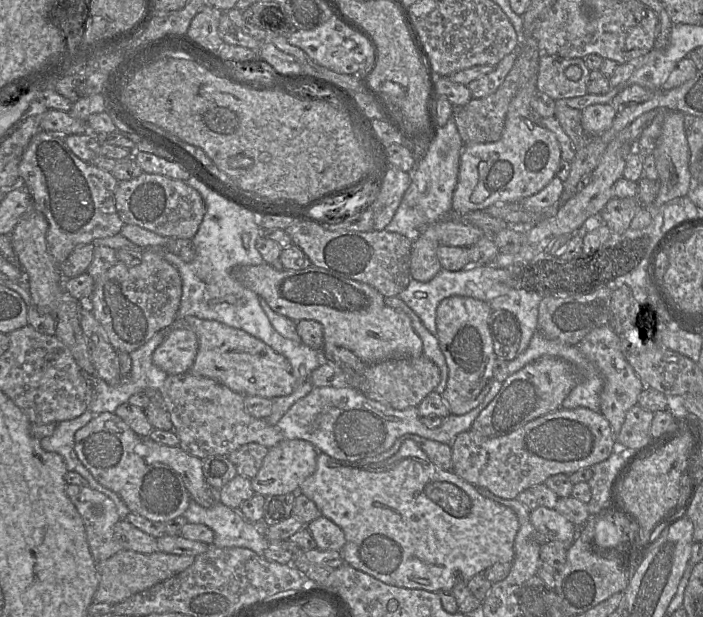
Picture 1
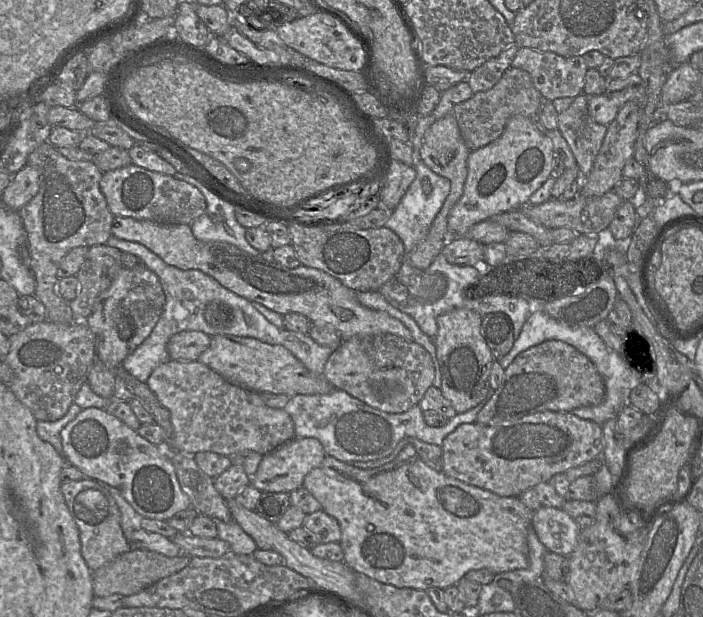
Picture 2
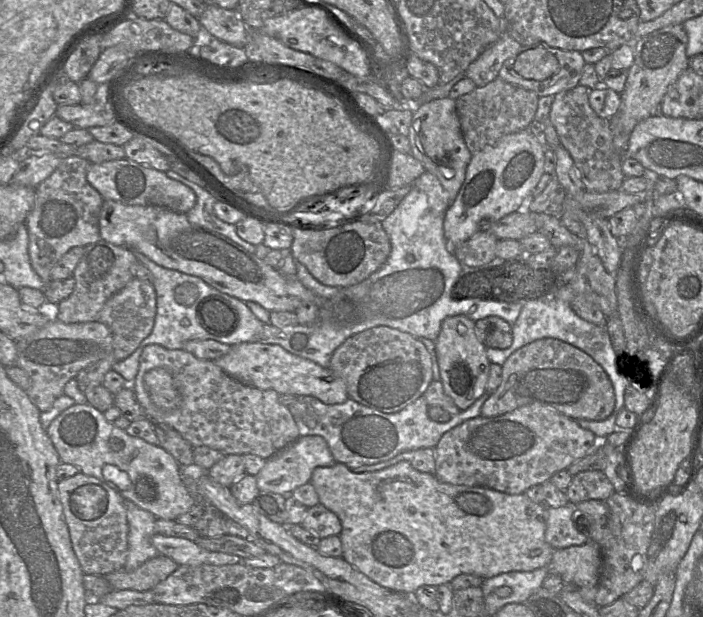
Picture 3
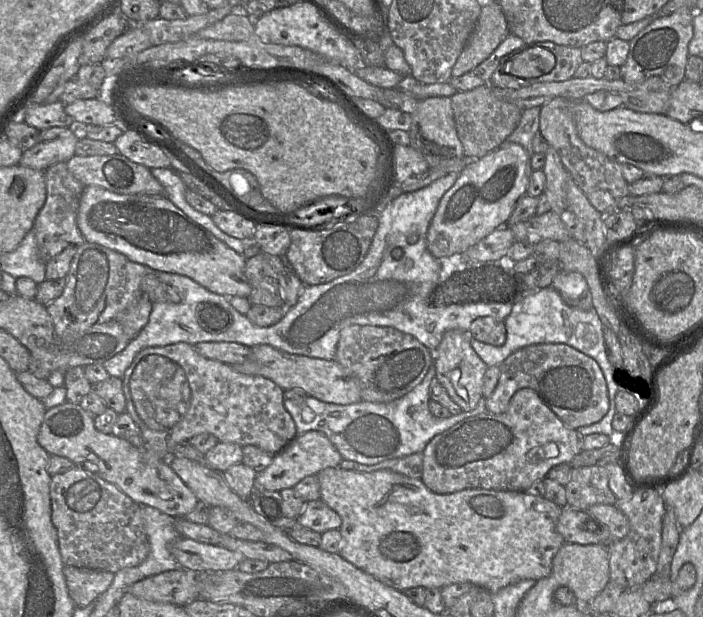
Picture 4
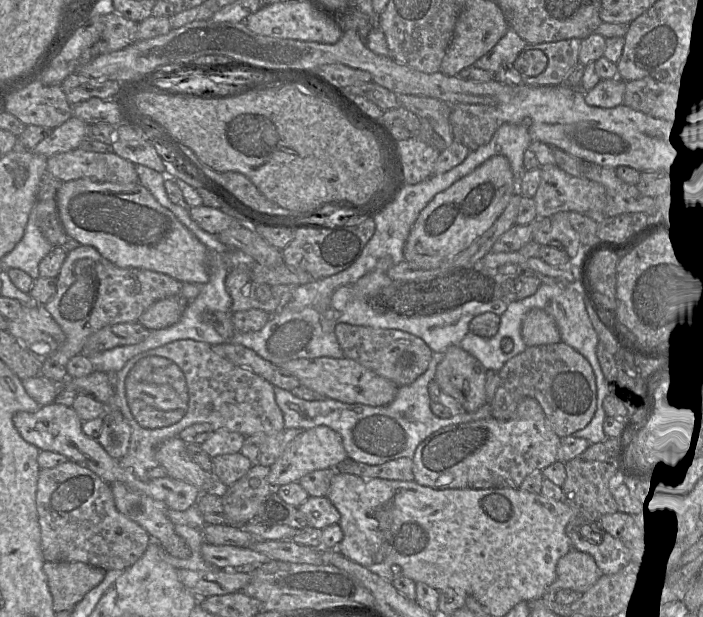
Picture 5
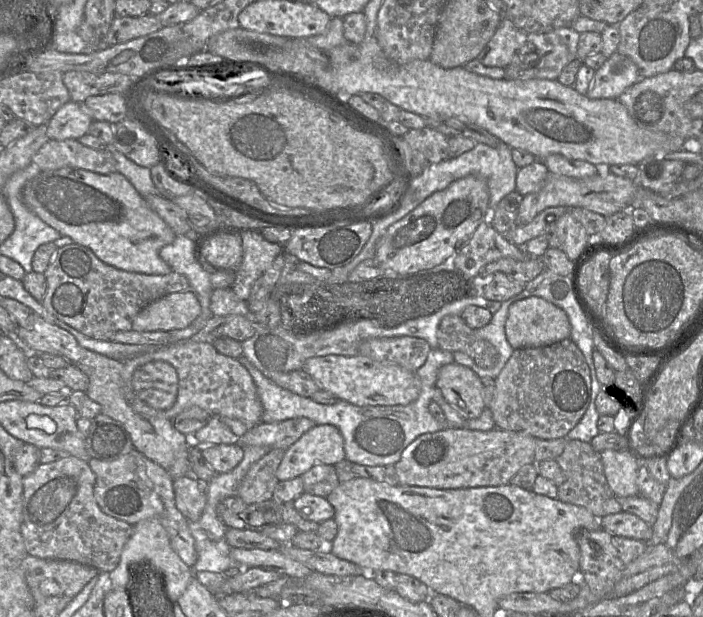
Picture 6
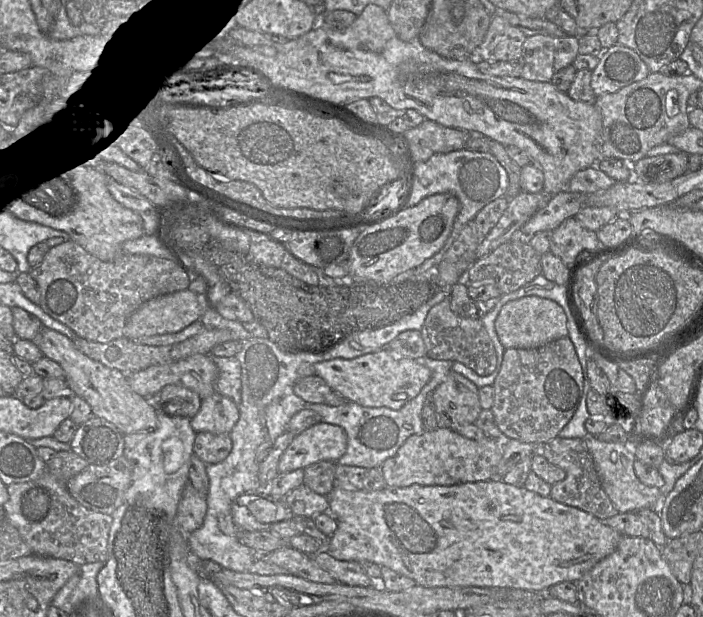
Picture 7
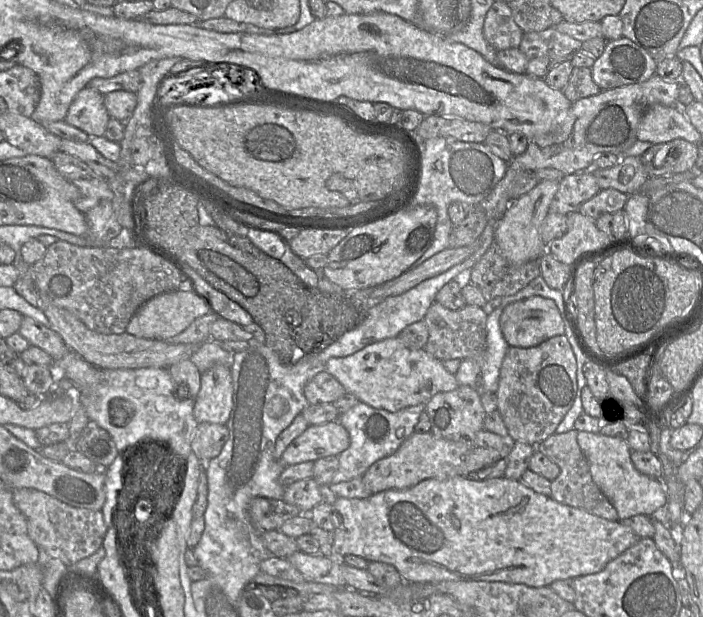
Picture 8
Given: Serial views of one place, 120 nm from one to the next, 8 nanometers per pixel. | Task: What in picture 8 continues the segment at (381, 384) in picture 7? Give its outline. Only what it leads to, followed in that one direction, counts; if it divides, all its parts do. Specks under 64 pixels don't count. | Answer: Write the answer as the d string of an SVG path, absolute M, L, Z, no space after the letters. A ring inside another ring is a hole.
M398 337L372 343L346 357L332 357L326 363L326 371L360 402L389 412L425 404L435 394L459 386L455 375L448 372L440 360L425 349L407 347Z

